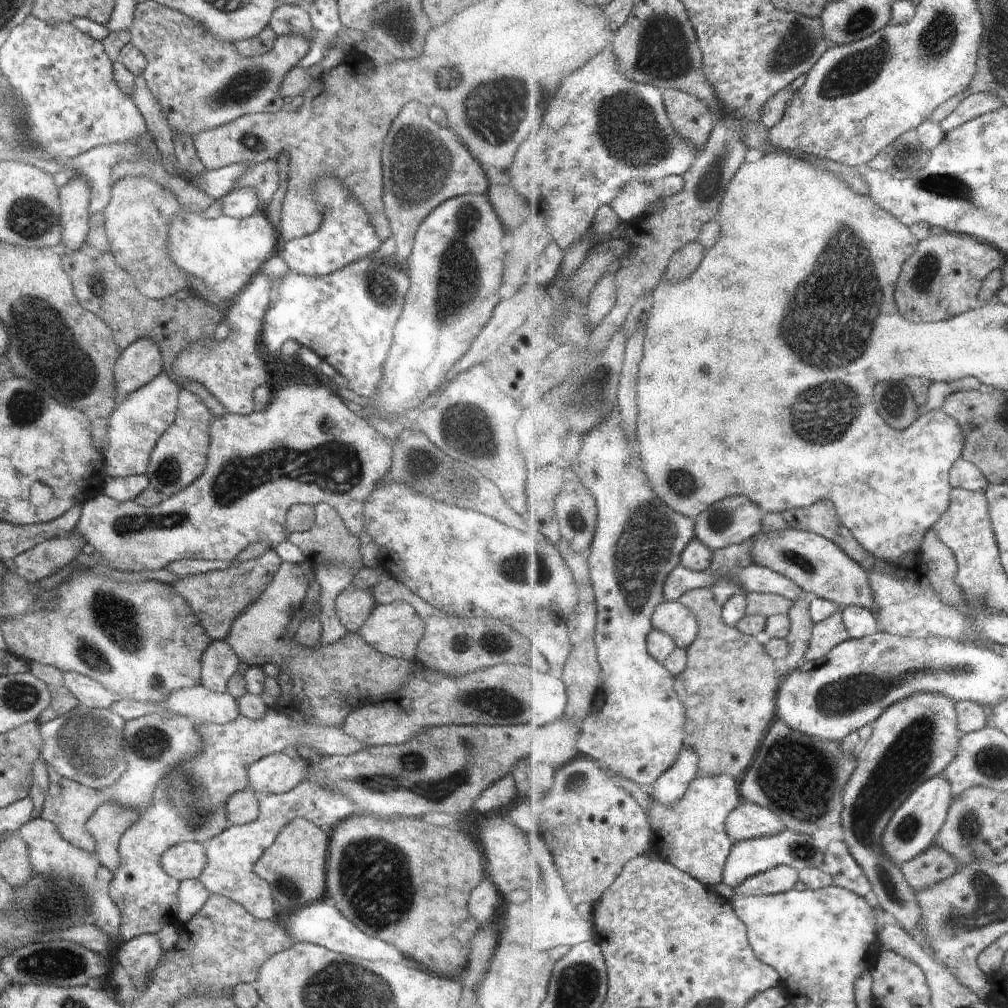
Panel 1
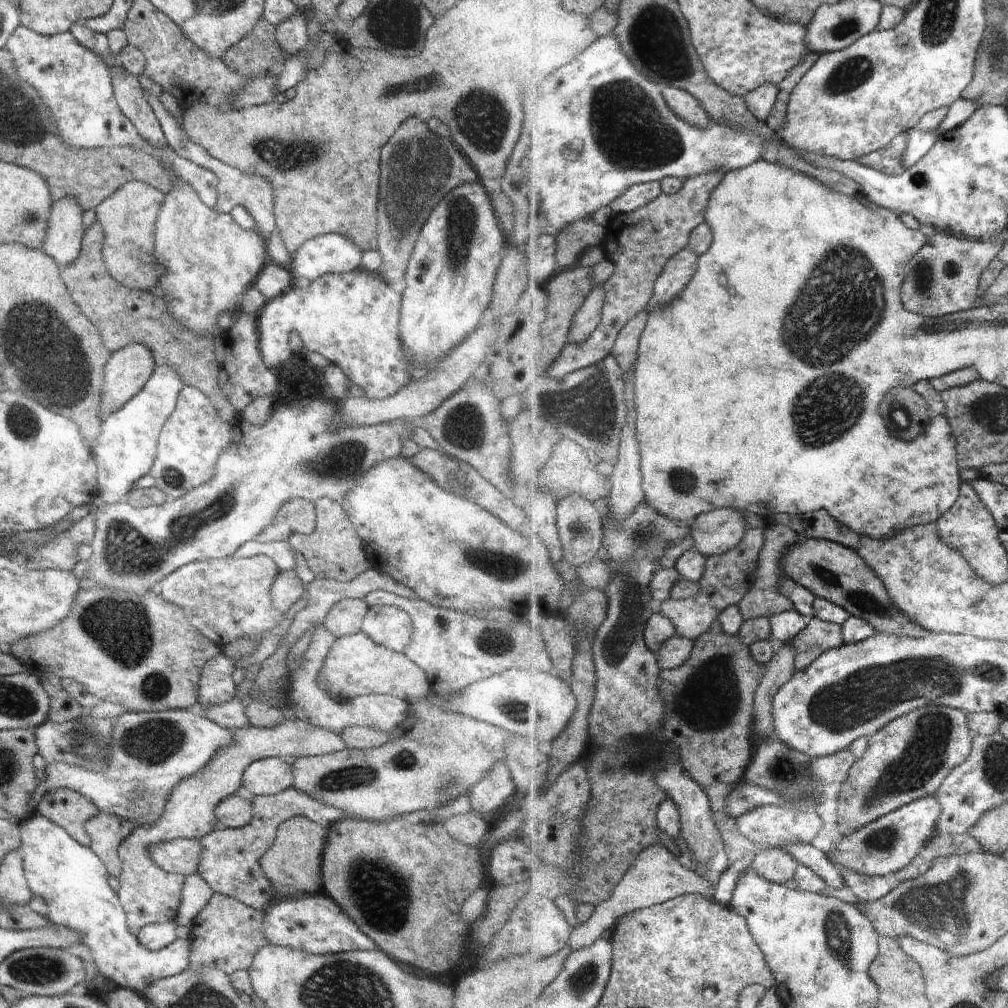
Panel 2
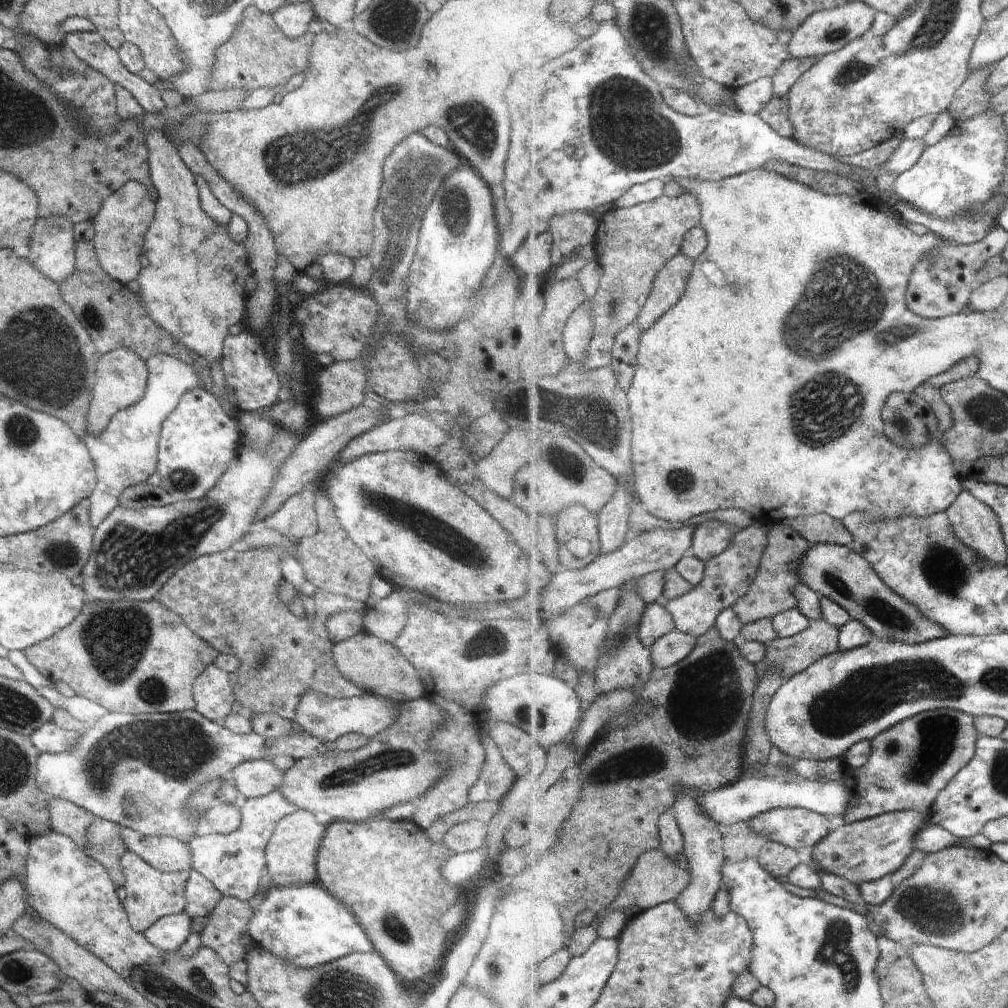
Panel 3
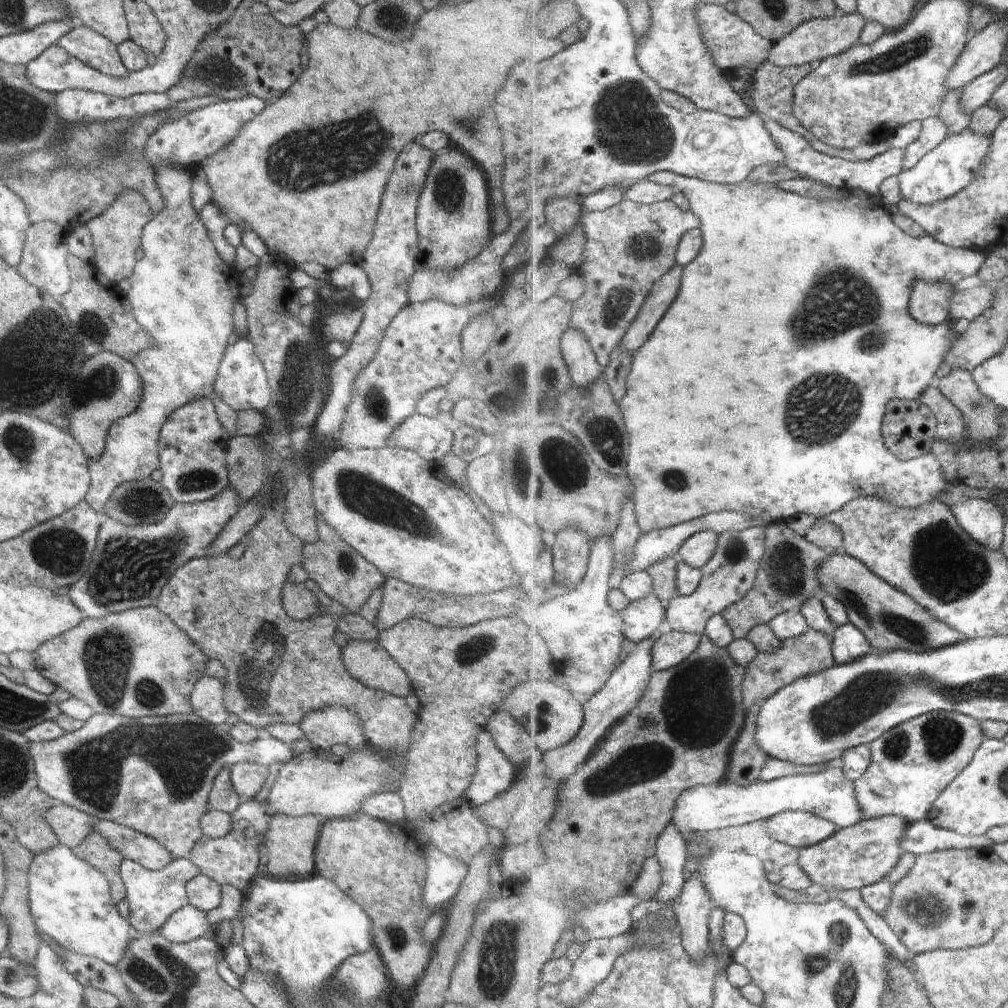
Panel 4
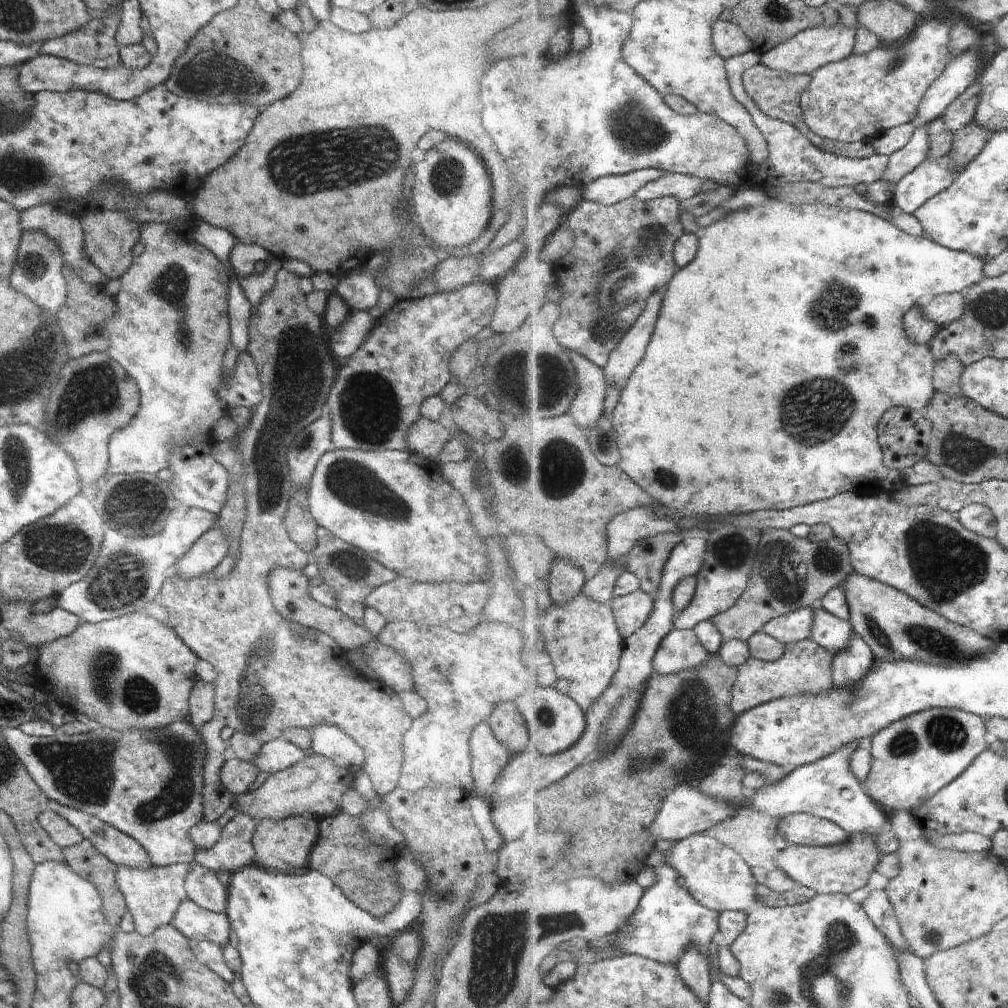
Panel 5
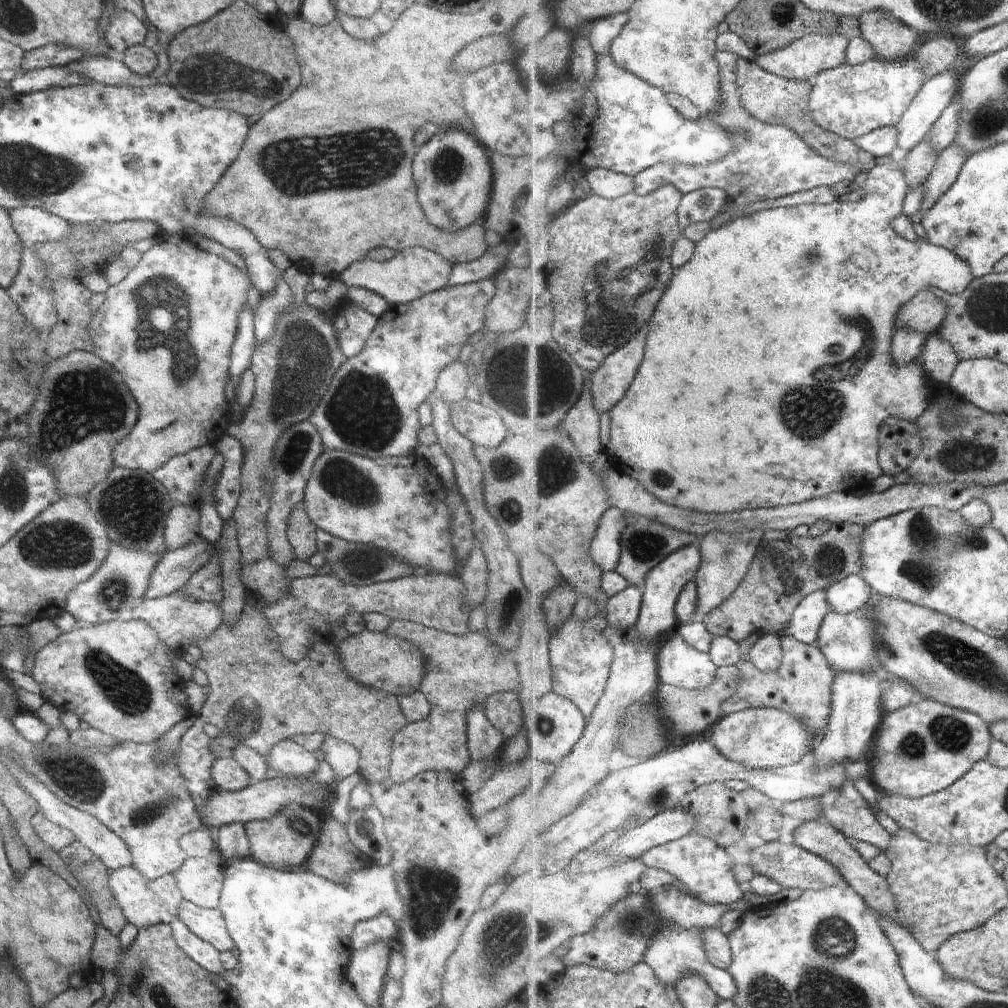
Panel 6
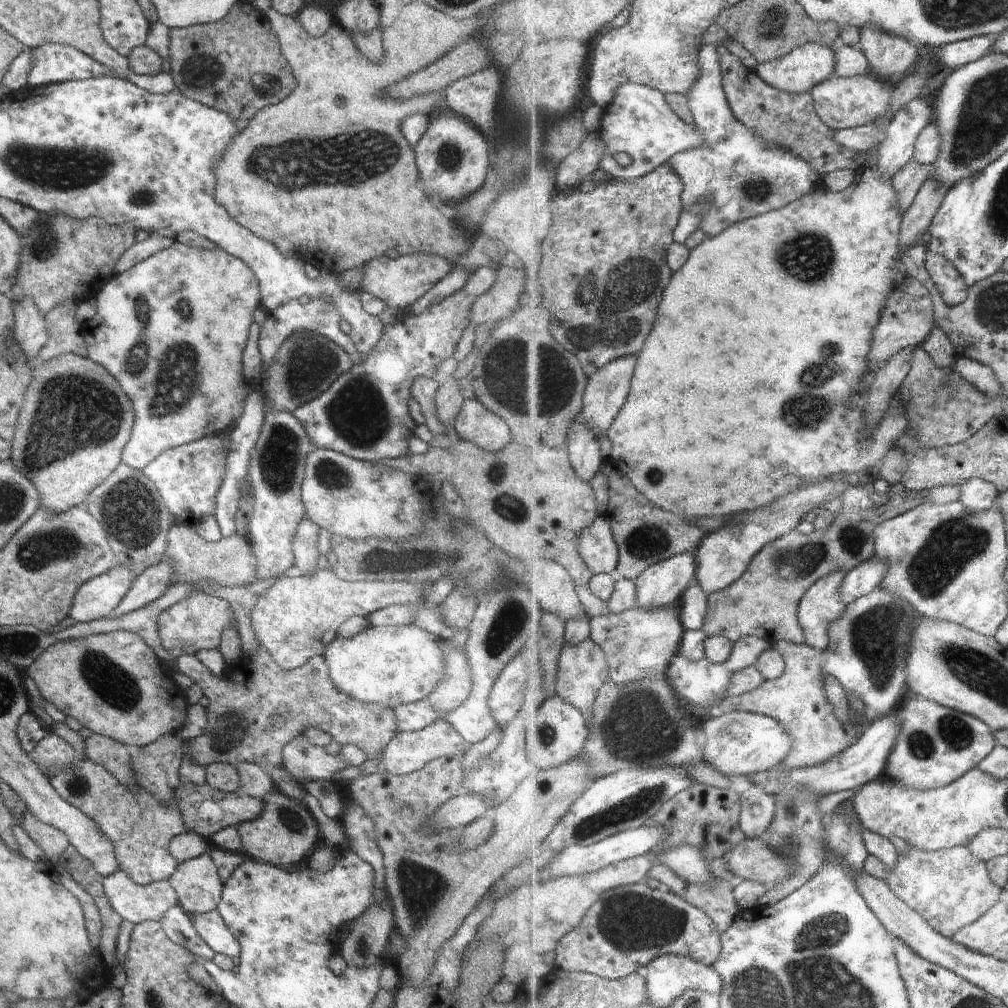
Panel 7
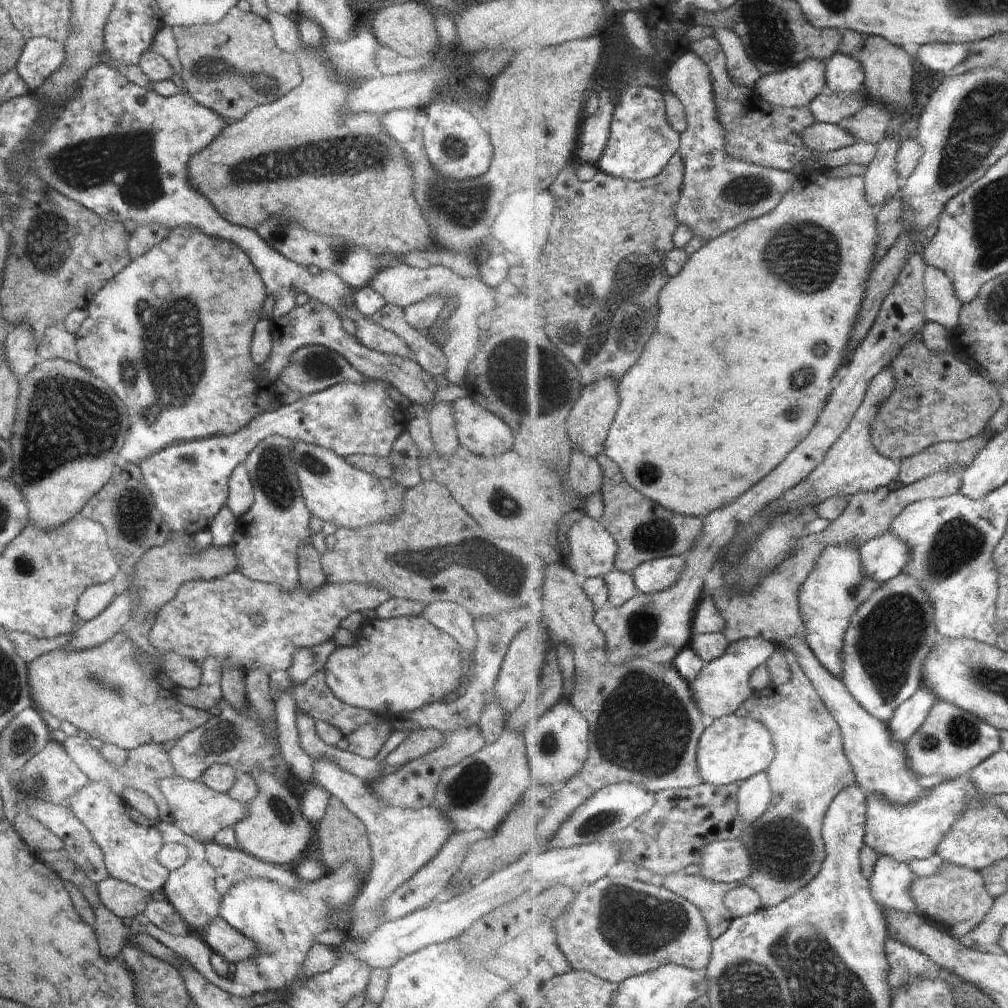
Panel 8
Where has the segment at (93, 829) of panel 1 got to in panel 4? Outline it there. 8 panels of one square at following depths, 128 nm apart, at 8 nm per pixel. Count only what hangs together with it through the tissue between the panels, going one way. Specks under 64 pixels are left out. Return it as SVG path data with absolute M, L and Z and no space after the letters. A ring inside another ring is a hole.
M90 832L80 846L72 849L74 854L88 862L90 866L98 869L98 872L104 874L104 878L110 884L110 892L114 905L120 900L126 898L126 889L122 878L120 878L120 865L124 856L114 850L106 840L103 840L97 832Z

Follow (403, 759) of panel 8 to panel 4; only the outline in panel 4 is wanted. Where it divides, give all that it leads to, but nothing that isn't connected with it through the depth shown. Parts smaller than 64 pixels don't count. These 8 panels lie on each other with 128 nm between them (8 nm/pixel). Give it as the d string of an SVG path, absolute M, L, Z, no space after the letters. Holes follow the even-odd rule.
M519 609L511 616L488 619L488 622L462 628L437 627L420 618L410 618L392 628L379 629L377 641L406 672L412 691L421 702L406 755L406 778L397 792L404 800L405 819L414 829L419 829L422 820L428 814L434 814L434 810L463 798L476 774L478 733L484 730L490 716L502 708L502 700L524 682L550 680L552 674L558 676L558 666L549 643L546 644L540 628L534 632L533 628L526 626L525 616L524 610Z

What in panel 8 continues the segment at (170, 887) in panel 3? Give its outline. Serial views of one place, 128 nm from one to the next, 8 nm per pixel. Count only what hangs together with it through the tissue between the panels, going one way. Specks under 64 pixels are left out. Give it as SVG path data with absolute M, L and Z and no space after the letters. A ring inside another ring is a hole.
M111 877L98 883L96 885L96 889L100 901L106 906L107 910L110 910L116 917L119 917L120 919L130 918L136 922L142 918L147 900L152 899L150 893L142 891L137 887L128 885L127 883L115 880Z

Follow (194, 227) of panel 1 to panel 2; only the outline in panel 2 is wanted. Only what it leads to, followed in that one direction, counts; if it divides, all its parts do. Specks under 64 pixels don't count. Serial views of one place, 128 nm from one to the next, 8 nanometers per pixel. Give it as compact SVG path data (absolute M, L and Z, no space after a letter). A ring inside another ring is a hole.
M166 166L162 168L164 174L172 180L172 190L165 194L164 202L160 205L154 231L154 258L168 272L160 276L158 286L164 290L168 312L176 322L180 322L198 336L210 334L212 338L216 338L221 333L224 335L224 331L218 326L218 316L224 312L231 312L235 316L240 310L245 291L252 286L255 278L269 261L266 247L255 227L252 230L242 230L242 226L234 222L228 211L213 211L198 198L198 194L190 188L188 182L178 178Z

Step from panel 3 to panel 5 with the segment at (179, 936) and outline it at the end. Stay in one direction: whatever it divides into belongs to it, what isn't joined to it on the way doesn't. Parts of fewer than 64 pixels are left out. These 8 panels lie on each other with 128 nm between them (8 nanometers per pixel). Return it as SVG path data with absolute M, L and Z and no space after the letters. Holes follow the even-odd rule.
M188 898L182 901L170 925L189 940L210 941L222 948L233 941L225 912L206 910Z

